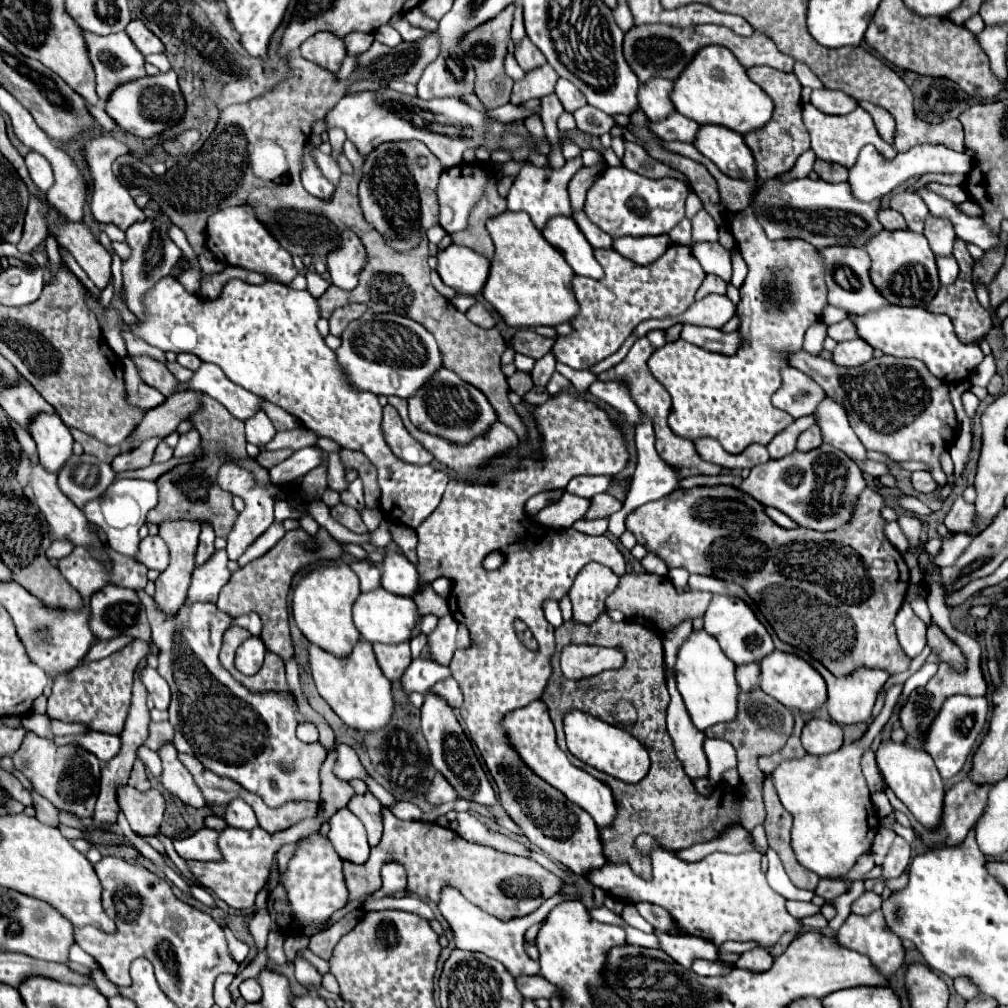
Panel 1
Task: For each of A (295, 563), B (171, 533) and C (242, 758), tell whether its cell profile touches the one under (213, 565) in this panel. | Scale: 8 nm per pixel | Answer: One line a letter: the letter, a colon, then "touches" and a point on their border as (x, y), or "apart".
A: touches (222, 588)
B: touches (189, 584)
C: touches (201, 601)

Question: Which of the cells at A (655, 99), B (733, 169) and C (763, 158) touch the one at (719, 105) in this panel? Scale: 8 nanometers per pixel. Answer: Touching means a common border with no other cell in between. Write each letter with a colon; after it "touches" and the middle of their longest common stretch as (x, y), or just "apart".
A: touches (670, 98)
B: touches (723, 126)
C: touches (769, 98)

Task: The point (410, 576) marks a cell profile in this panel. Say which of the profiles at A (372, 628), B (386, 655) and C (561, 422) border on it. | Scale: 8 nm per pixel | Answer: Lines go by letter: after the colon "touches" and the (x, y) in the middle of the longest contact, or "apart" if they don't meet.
A: touches (395, 594)
B: apart
C: touches (417, 578)

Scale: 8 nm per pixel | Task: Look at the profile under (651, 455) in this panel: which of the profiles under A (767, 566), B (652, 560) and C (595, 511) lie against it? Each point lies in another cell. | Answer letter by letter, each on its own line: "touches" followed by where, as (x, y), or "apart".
A: touches (658, 498)
B: apart
C: touches (617, 511)

